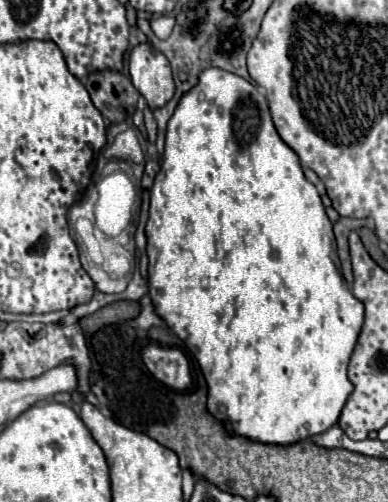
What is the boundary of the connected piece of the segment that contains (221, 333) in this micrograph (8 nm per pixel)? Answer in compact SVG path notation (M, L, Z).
M205 68L199 74L199 82L181 96L173 116L167 122L165 152L161 170L157 172L151 188L151 206L145 234L151 300L157 308L157 314L185 342L187 350L199 362L209 386L209 412L215 418L221 418L229 430L269 444L299 442L333 426L341 414L341 406L345 406L349 394L353 392L353 384L347 378L347 366L363 326L363 304L357 302L357 298L351 294L351 288L341 274L333 224L325 214L321 196L317 188L305 178L299 156L277 134L271 122L265 90L261 86L221 68Z

